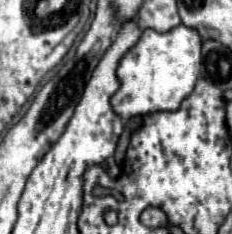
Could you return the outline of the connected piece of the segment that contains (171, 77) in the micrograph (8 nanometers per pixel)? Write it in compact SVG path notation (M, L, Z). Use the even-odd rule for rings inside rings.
M178 25L166 33L144 29L138 43L130 47L118 63L116 75L120 87L110 99L112 109L124 121L158 111L176 111L182 99L188 97L196 85L200 73L200 47L200 35L186 25Z

